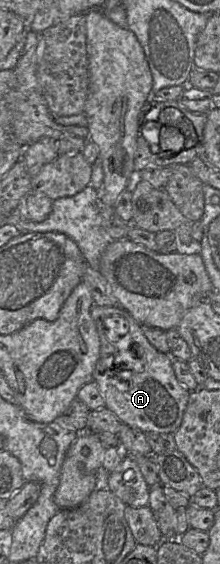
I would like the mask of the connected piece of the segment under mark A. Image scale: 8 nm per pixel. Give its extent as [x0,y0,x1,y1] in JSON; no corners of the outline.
[90,305,190,434]

